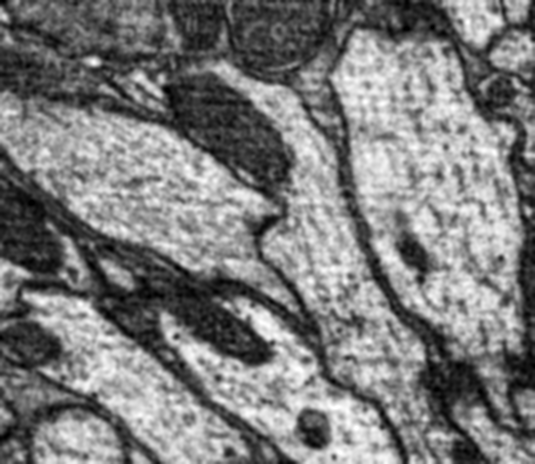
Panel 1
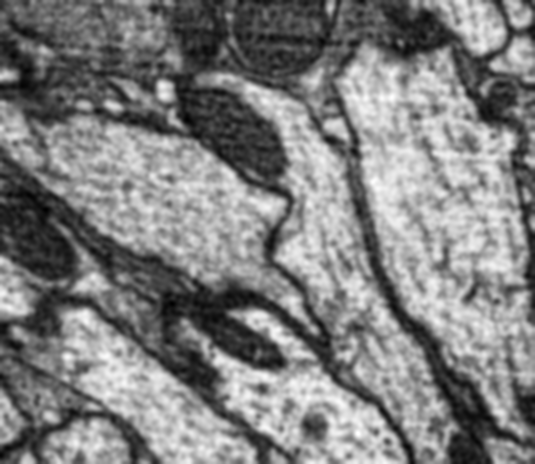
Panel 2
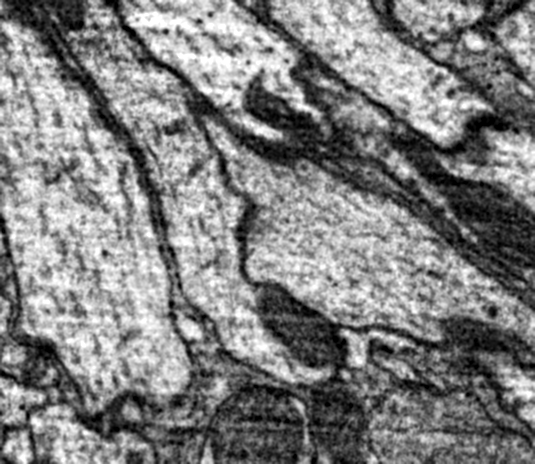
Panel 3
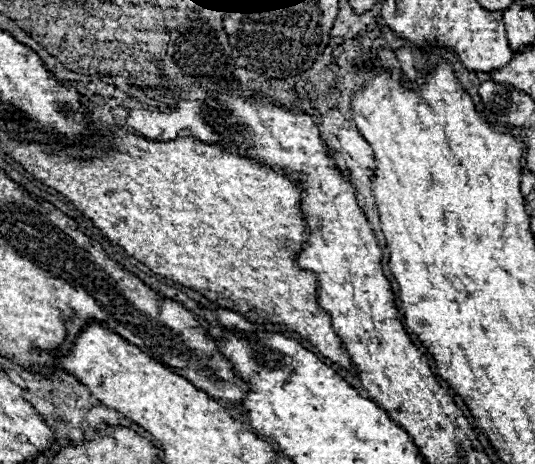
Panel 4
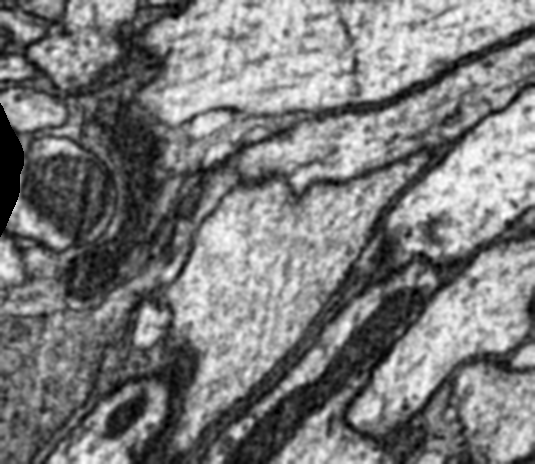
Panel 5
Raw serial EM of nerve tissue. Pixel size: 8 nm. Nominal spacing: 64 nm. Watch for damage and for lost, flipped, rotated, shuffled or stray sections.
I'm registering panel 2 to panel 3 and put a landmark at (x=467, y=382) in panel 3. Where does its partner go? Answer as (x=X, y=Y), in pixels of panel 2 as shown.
(x=69, y=80)

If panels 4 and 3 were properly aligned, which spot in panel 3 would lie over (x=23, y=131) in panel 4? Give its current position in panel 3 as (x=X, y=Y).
(x=513, y=331)

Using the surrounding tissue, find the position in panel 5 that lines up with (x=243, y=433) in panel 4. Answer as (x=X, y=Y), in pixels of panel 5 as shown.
(x=464, y=281)

